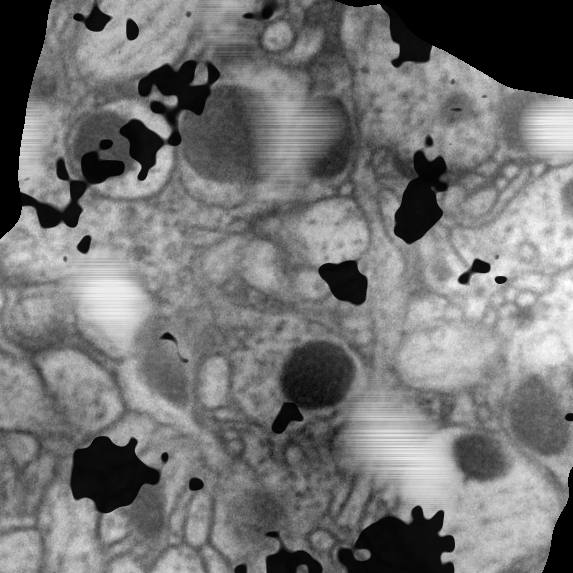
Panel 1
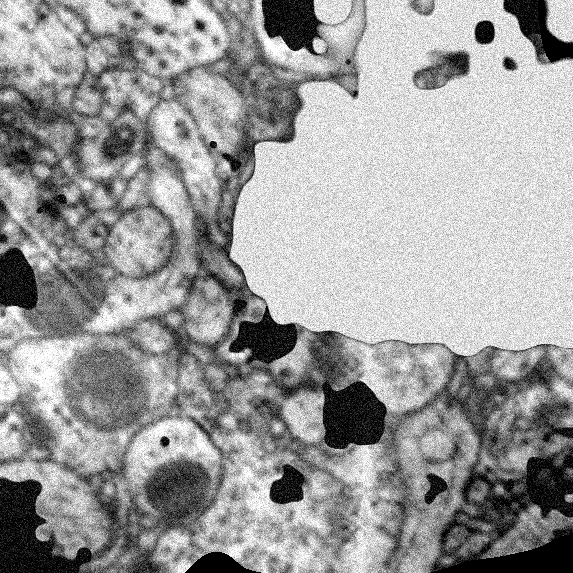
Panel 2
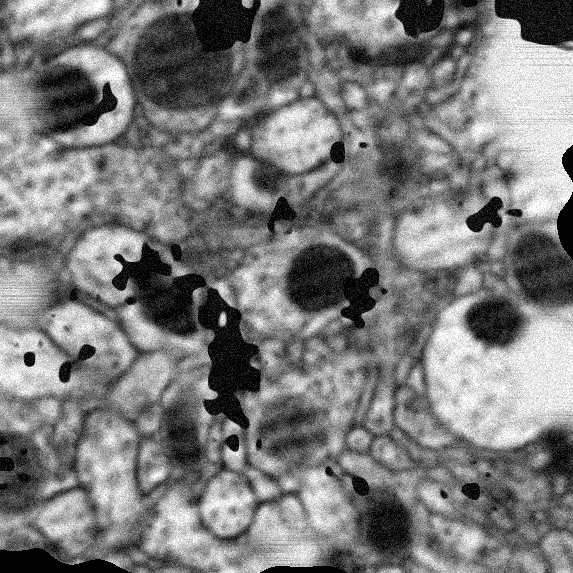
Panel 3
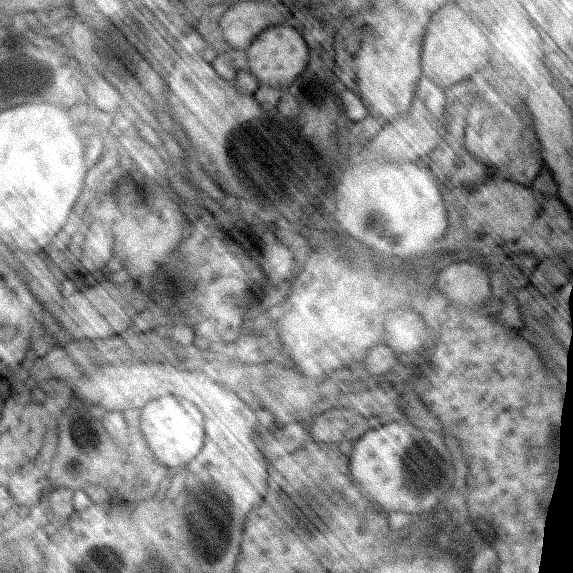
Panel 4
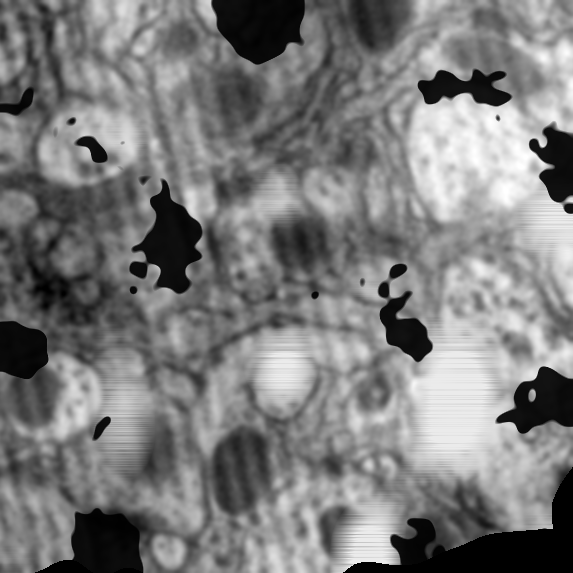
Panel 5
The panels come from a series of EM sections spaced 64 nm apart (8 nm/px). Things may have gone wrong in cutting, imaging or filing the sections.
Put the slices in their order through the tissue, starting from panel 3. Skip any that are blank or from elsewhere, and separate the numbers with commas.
3, 1, 2, 5, 4

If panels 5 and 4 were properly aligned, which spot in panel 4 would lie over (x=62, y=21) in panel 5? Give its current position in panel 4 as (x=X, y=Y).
(x=434, y=93)

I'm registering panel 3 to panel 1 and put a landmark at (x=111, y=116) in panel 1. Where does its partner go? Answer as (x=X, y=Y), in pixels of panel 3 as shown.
(x=61, y=69)

